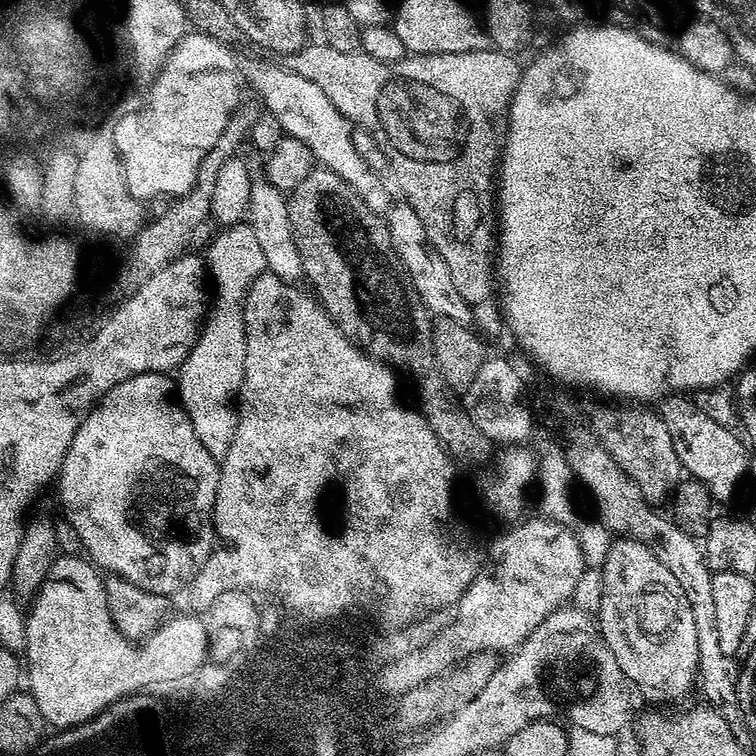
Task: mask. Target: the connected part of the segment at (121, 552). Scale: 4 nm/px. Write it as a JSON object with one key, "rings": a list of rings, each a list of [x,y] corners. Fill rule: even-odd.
{"rings":[[[143,372],[130,377],[129,380],[122,381],[118,386],[110,389],[93,407],[92,411],[81,419],[80,428],[70,442],[68,453],[58,473],[60,504],[64,507],[63,519],[74,526],[74,529],[78,532],[78,538],[81,539],[87,559],[97,569],[103,570],[105,573],[121,576],[130,582],[134,582],[134,586],[142,586],[142,590],[166,597],[171,597],[175,588],[181,587],[183,589],[192,579],[192,576],[203,569],[208,562],[209,556],[214,551],[212,506],[216,503],[216,491],[218,490],[219,481],[220,464],[210,454],[209,450],[206,450],[206,446],[199,441],[191,418],[188,417],[187,410],[178,399],[177,385],[174,383],[173,377],[159,372]]]}

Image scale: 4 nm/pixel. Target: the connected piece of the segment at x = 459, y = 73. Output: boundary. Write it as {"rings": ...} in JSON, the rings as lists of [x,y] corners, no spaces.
{"rings":[[[486,46],[482,50],[462,51],[461,53],[417,52],[416,60],[406,62],[406,73],[417,80],[435,84],[436,88],[443,89],[456,96],[464,103],[468,112],[476,112],[476,128],[488,128],[488,116],[484,112],[492,112],[492,116],[502,118],[507,111],[508,103],[504,96],[512,96],[508,88],[516,86],[512,80],[512,68],[518,62],[509,54],[500,49]]]}

